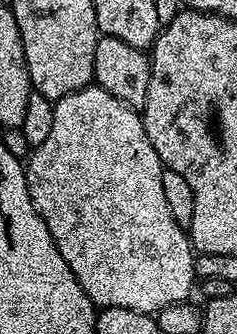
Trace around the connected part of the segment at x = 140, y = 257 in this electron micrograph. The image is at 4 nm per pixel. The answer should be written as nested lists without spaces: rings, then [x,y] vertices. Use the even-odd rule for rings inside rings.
[[[95,83],[55,102],[54,127],[50,127],[50,135],[46,135],[46,143],[35,146],[27,158],[26,172],[30,199],[38,215],[46,223],[58,251],[62,251],[62,259],[66,259],[66,267],[74,271],[74,279],[78,279],[82,291],[86,291],[92,304],[100,309],[133,309],[139,313],[155,315],[162,307],[170,307],[170,303],[188,301],[191,298],[192,289],[194,293],[194,282],[197,280],[194,250],[189,234],[181,225],[174,223],[174,215],[170,215],[170,207],[166,204],[166,195],[162,192],[162,175],[165,168],[166,166],[160,162],[158,151],[154,151],[146,135],[143,116],[133,106],[119,101],[117,97],[110,95],[110,91],[101,89]]]

